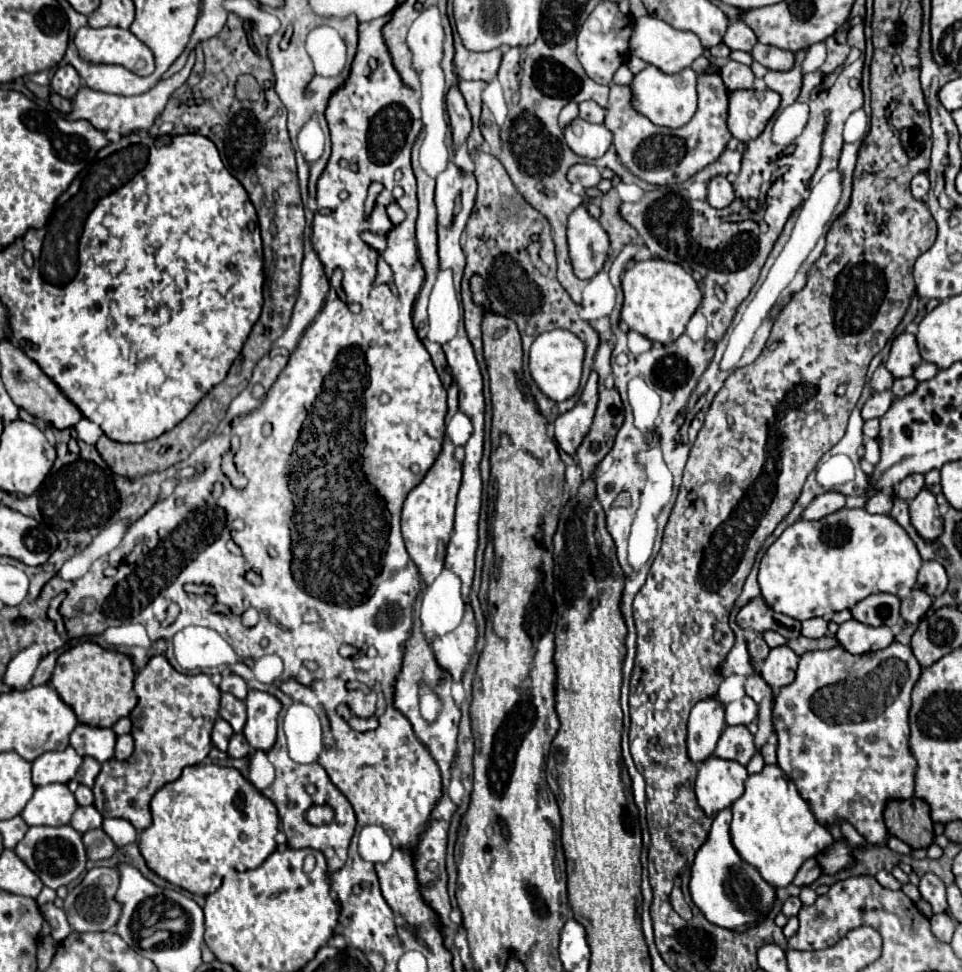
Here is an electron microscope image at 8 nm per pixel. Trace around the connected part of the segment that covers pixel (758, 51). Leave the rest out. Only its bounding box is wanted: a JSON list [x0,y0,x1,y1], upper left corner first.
[751,43,793,71]

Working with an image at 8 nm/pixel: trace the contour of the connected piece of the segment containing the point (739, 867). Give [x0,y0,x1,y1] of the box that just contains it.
[689,809,775,931]

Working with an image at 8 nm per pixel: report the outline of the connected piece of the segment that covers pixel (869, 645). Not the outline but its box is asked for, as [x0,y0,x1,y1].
[837,619,893,655]

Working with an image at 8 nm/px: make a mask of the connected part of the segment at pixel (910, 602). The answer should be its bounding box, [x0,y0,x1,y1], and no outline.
[901,589,931,625]

